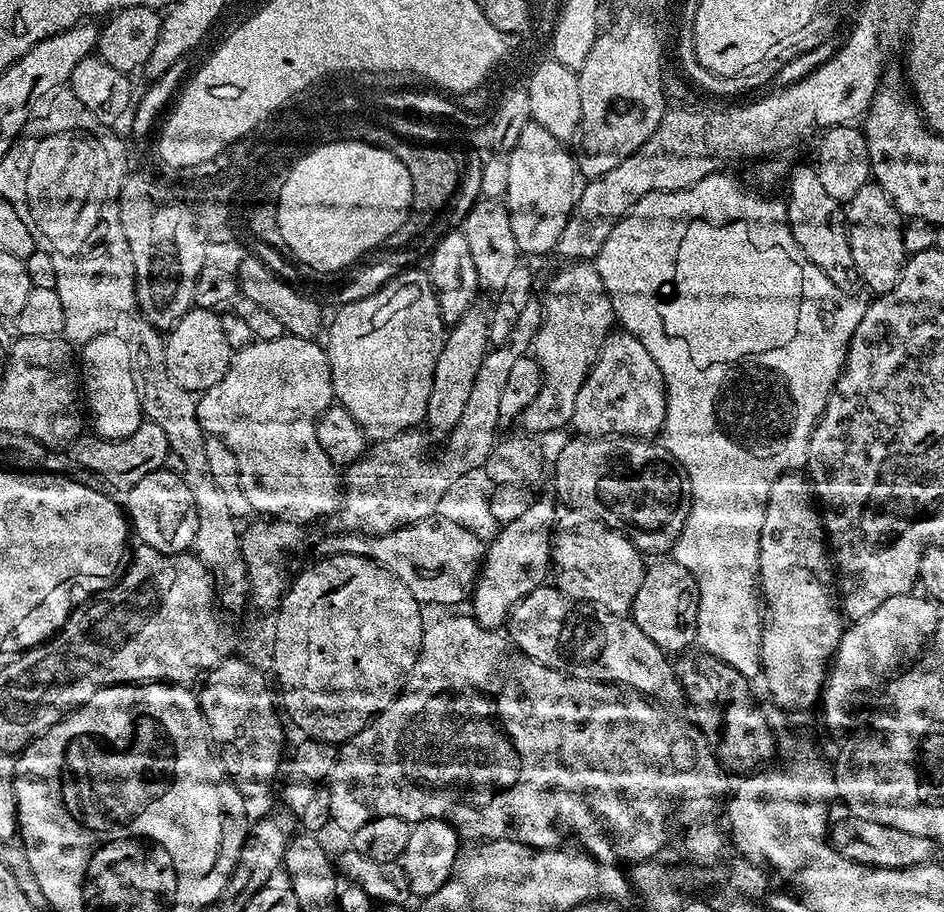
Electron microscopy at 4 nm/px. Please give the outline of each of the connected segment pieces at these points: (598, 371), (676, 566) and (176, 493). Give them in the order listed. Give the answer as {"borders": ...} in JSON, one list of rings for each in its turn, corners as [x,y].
{"borders":[[[[623,330],[613,331],[606,338],[586,382],[582,382],[582,390],[578,390],[578,399],[574,401],[574,414],[571,427],[581,436],[595,438],[598,436],[634,436],[652,438],[663,429],[668,405],[668,391],[664,385],[662,370],[658,370],[658,362],[650,358],[650,353],[638,338]]],[[[660,558],[645,567],[642,586],[638,586],[638,594],[634,594],[630,619],[642,634],[646,634],[646,638],[650,638],[650,642],[664,649],[665,653],[680,654],[696,644],[699,605],[696,576],[674,558]]],[[[161,470],[146,474],[142,482],[127,489],[126,496],[126,516],[137,541],[149,544],[154,550],[168,556],[191,549],[195,545],[198,510],[194,506],[194,494],[190,494],[190,486],[186,486],[180,472]]]]}

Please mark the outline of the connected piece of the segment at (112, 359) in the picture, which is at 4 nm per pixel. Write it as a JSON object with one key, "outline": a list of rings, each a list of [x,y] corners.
{"outline":[[[103,332],[84,344],[80,352],[78,371],[81,375],[82,398],[93,433],[107,440],[129,437],[144,420],[134,386],[129,339],[121,333]]]}

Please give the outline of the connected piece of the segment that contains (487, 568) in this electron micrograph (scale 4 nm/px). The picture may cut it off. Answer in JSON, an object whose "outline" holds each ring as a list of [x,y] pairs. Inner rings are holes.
{"outline":[[[537,495],[526,514],[503,525],[487,545],[484,563],[470,597],[470,614],[483,628],[499,629],[507,621],[512,608],[518,606],[526,594],[541,587],[547,581],[544,580],[547,576],[549,579],[552,538],[558,523],[558,504],[551,495],[548,496]]]}

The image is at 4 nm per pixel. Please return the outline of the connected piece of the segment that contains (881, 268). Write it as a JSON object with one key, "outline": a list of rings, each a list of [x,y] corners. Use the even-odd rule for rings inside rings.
{"outline":[[[874,182],[862,186],[854,198],[846,202],[844,217],[848,223],[850,254],[854,254],[856,275],[872,291],[872,294],[888,292],[898,282],[904,269],[906,253],[904,250],[905,217],[894,206],[894,202]]]}

